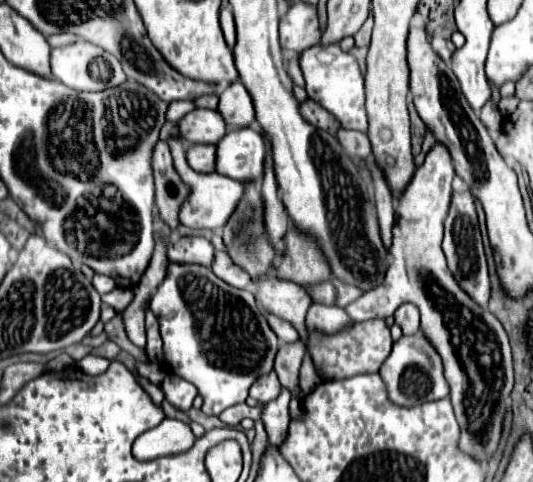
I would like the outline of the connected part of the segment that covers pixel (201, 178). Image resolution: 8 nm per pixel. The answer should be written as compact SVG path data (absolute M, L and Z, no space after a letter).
M170 137L168 139L168 145L170 145L170 151L172 151L172 159L174 159L174 169L176 173L180 175L180 179L190 187L190 193L188 197L184 199L184 203L180 205L180 223L190 227L190 229L206 229L206 231L214 231L214 229L220 229L226 219L232 215L238 199L242 197L242 191L244 191L244 185L236 179L230 179L230 177L224 177L220 173L196 173L188 163L186 163L186 157L180 149L186 149L184 141L178 139L178 137Z

